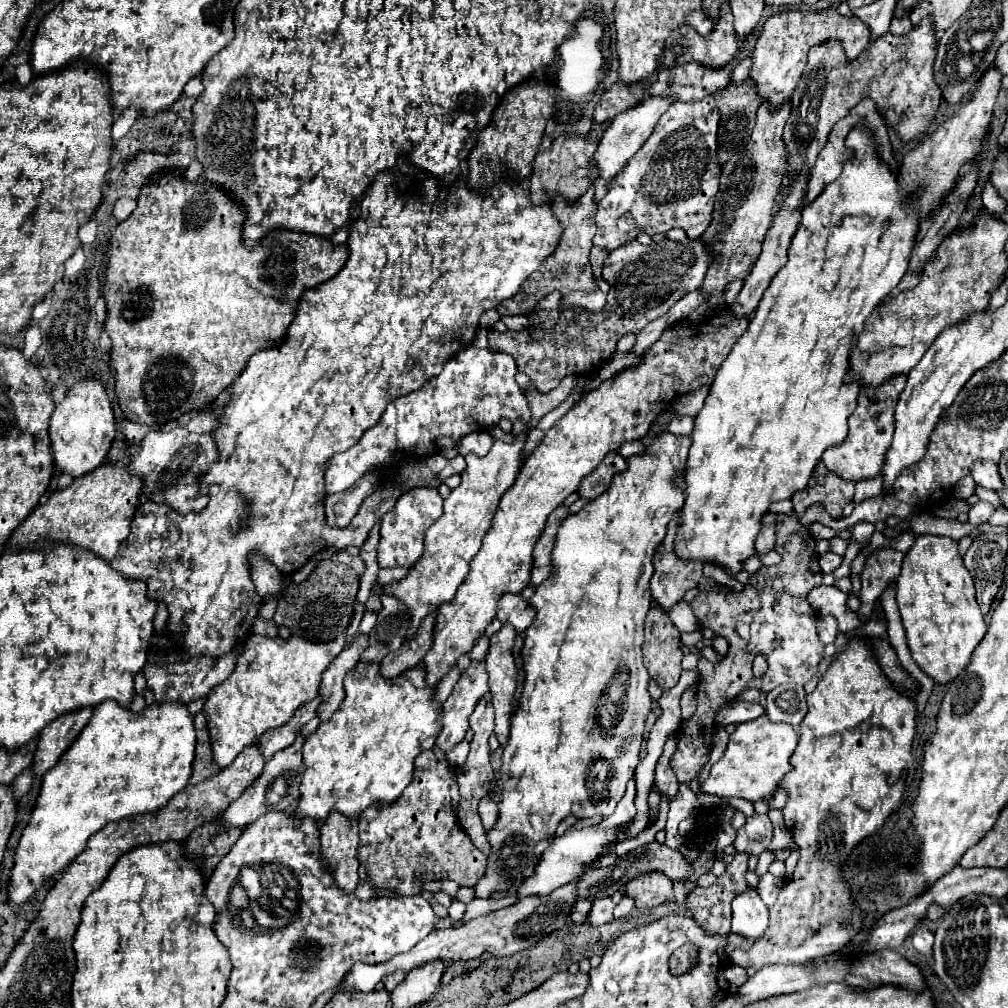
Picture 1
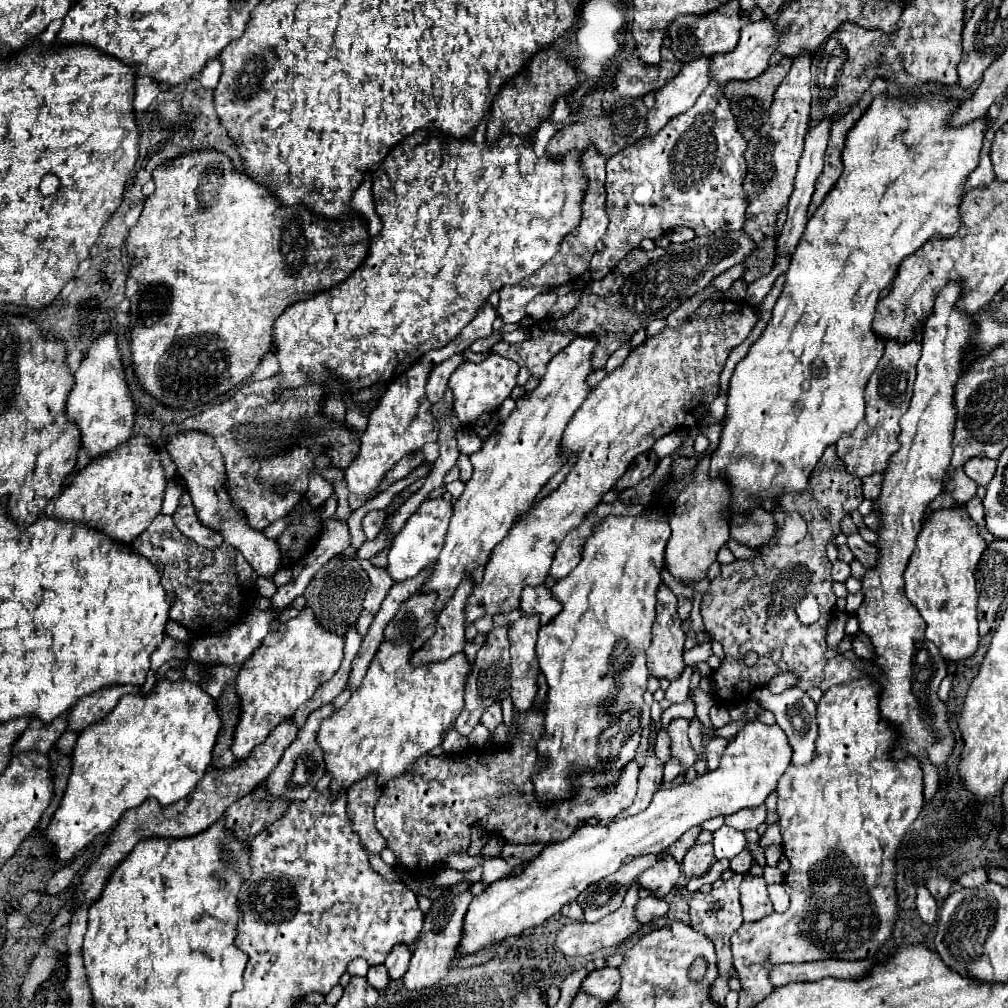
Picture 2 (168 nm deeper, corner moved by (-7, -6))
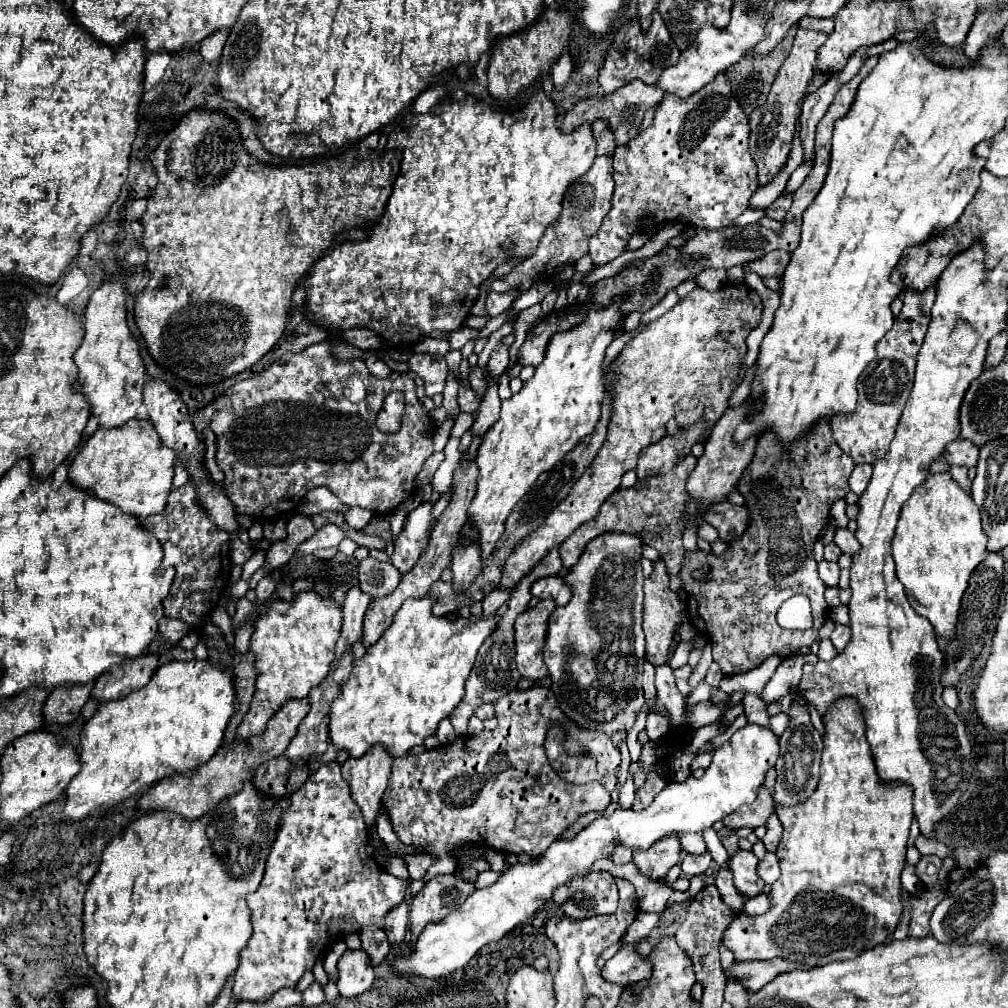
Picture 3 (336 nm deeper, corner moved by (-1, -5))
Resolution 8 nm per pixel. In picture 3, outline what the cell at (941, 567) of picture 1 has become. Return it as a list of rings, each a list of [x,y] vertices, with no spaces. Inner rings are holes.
[[[949,471],[929,473],[925,483],[921,487],[917,487],[917,491],[911,495],[911,499],[901,509],[901,517],[899,517],[899,523],[895,529],[891,553],[893,553],[895,565],[897,565],[897,577],[905,585],[909,603],[921,617],[931,621],[937,635],[949,639],[955,633],[961,597],[967,589],[967,581],[969,581],[973,569],[987,555],[985,545],[987,545],[987,535],[981,529],[981,513],[979,513],[979,507],[973,503],[973,495],[969,491],[961,489]]]

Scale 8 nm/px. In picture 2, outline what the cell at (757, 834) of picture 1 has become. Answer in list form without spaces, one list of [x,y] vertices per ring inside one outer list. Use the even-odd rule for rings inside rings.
[[[743,848],[735,858],[731,858],[731,870],[737,874],[747,874],[747,870],[753,866],[753,854],[749,848]]]

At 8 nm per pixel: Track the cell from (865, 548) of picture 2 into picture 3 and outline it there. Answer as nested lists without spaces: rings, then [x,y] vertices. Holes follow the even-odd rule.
[[[837,529],[833,543],[835,543],[843,553],[847,553],[847,555],[855,555],[855,553],[859,551],[857,537],[855,537],[849,529]]]

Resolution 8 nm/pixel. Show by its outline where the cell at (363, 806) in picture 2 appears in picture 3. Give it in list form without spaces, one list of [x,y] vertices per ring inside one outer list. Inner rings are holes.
[[[373,747],[363,757],[349,757],[341,765],[341,773],[351,785],[351,797],[361,807],[365,823],[375,825],[375,817],[379,815],[381,795],[385,793],[389,775],[393,767],[393,757],[385,747]]]

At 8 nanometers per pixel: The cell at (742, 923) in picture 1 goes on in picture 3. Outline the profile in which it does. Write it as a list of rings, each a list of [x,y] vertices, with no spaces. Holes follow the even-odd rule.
[[[739,849],[731,859],[729,859],[729,869],[735,879],[735,887],[747,897],[755,897],[763,889],[763,881],[757,879],[757,857],[753,851],[743,851]]]

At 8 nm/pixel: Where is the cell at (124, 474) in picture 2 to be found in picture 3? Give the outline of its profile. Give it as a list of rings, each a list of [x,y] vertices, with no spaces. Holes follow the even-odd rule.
[[[131,419],[125,427],[103,429],[99,427],[81,447],[69,469],[69,481],[103,501],[117,503],[121,511],[145,519],[165,509],[171,481],[173,481],[173,451],[161,443],[149,419]]]

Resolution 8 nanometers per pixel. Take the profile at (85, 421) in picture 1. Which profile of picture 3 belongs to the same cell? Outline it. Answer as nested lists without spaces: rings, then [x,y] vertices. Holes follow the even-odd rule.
[[[105,279],[103,285],[93,291],[83,321],[85,339],[73,357],[79,367],[83,393],[91,403],[91,415],[99,417],[99,425],[105,429],[119,427],[133,419],[143,403],[141,389],[145,383],[145,363],[141,359],[139,345],[127,325],[125,295],[127,287],[121,281],[111,279]]]

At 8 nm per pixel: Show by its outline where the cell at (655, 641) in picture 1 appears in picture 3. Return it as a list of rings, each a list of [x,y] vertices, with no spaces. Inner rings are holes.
[[[659,557],[653,563],[653,573],[651,577],[645,579],[645,601],[643,601],[643,631],[647,639],[647,659],[653,665],[663,665],[669,661],[669,645],[673,639],[673,631],[677,623],[683,621],[683,611],[681,611],[681,599],[671,591],[669,587],[669,575],[665,561]]]

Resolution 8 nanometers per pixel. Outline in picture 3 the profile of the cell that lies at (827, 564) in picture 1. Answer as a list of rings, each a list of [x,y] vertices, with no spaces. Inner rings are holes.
[[[821,561],[819,563],[819,577],[825,581],[827,587],[837,587],[839,583],[839,565],[831,561]]]

